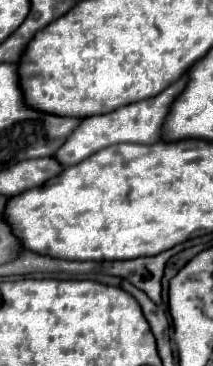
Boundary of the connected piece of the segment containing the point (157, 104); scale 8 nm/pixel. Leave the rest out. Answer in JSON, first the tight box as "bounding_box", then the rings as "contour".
{"bounding_box":[55,74,189,168],"contour":[[[183,74],[177,82],[173,82],[169,88],[165,88],[161,94],[157,94],[153,98],[145,98],[141,102],[121,106],[121,108],[117,108],[117,110],[109,112],[109,114],[99,114],[99,116],[85,118],[81,122],[81,126],[73,132],[73,136],[57,150],[55,158],[67,168],[67,166],[73,166],[77,162],[83,162],[85,158],[89,158],[97,150],[103,150],[103,148],[107,148],[111,144],[121,144],[121,142],[153,144],[153,142],[161,142],[163,122],[165,122],[165,118],[169,114],[171,102],[175,102],[175,98],[185,90],[187,82],[189,82],[189,76]]]}

